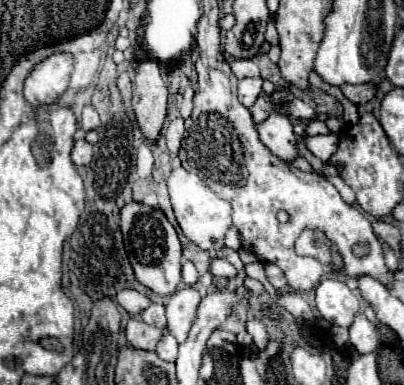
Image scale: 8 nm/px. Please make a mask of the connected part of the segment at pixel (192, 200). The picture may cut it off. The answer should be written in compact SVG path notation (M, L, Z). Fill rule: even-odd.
M185 168L173 170L167 184L169 184L173 212L177 216L177 222L181 226L183 234L191 242L195 242L201 250L215 252L215 250L223 248L225 232L231 228L231 206L225 200L221 200L217 194L213 194L197 174L187 172Z

